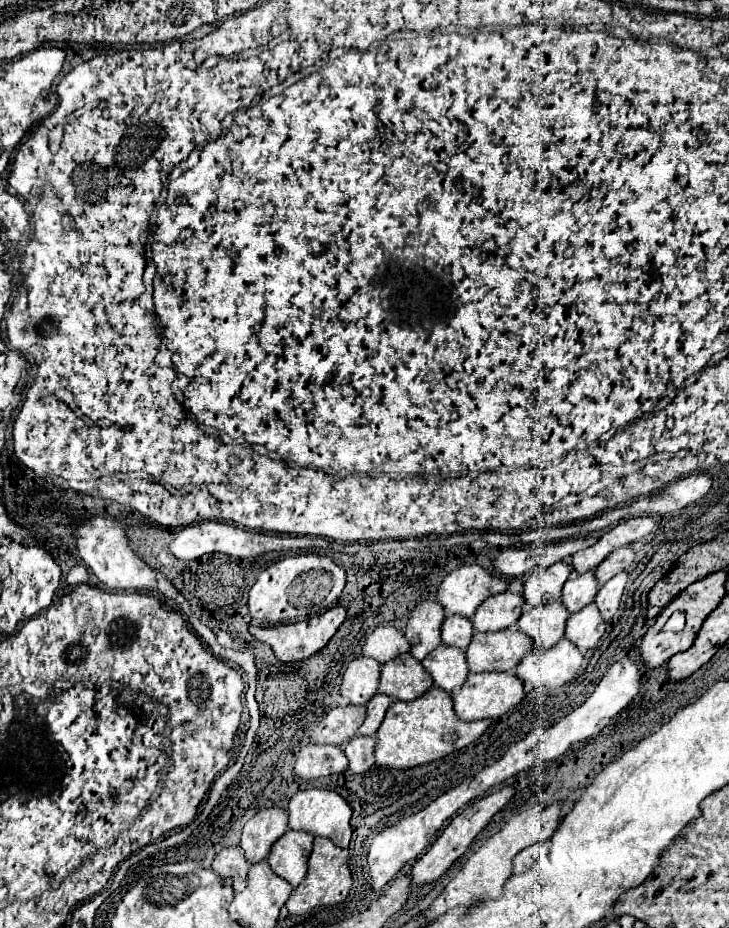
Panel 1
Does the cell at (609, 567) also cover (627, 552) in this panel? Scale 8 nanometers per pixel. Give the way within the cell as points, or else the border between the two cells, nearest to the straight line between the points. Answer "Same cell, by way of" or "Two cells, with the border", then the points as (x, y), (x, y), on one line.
Same cell, by way of (613, 563)

